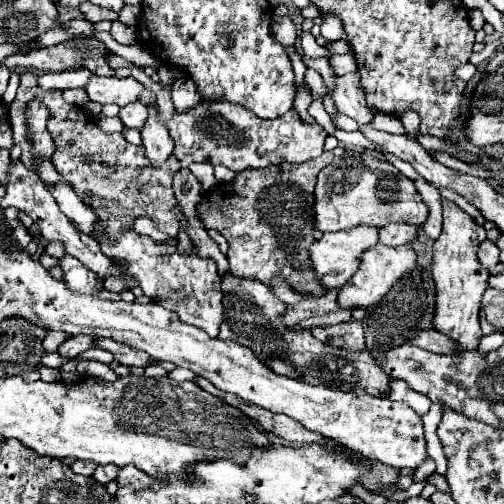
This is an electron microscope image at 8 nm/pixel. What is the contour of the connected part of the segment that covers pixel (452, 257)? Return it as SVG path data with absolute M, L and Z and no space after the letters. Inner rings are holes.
M443 201L443 231L433 245L431 277L435 281L435 315L433 329L447 335L459 345L459 351L475 351L483 337L479 327L479 303L487 289L489 271L479 267L477 249L485 241L485 229L479 227L455 203Z

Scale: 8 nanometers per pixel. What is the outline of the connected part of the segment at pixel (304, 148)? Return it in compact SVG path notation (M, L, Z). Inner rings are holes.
M199 101L185 113L175 113L167 123L167 131L175 143L173 155L183 167L191 163L225 165L239 173L245 169L263 169L277 163L305 163L323 153L325 129L319 123L305 123L295 109L283 117L265 121L255 117L243 105L227 101Z

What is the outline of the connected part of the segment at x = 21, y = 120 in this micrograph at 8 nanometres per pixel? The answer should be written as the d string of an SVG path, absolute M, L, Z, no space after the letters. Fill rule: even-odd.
M23 73L17 97L9 107L9 117L13 142L22 150L20 160L34 173L37 170L31 153L32 145L25 134L25 101L31 97L43 101L51 111L47 129L57 145L55 169L63 177L67 177L67 181L73 185L73 191L81 197L81 201L91 205L93 213L99 217L99 221L103 221L103 225L107 225L107 229L111 229L111 233L119 233L119 229L125 225L131 227L137 215L149 215L163 233L167 233L169 237L177 237L179 221L173 213L177 201L171 189L171 179L181 167L173 155L167 159L167 163L151 165L145 157L143 145L131 145L125 141L123 135L103 133L101 127L93 121L93 117L87 115L81 107L65 103L61 91L45 91L37 85L37 75Z

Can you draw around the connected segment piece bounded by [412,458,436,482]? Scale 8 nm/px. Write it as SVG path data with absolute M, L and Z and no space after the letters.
M428 458L423 462L423 464L417 468L417 470L412 474L412 478L415 482L424 480L425 477L428 475L432 474L433 472L436 471L436 464L435 462L431 459Z

